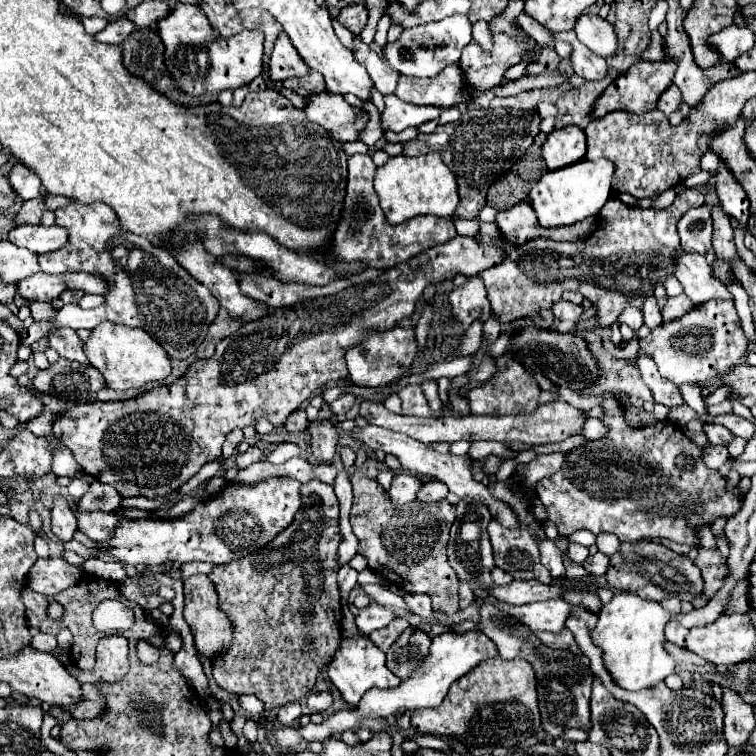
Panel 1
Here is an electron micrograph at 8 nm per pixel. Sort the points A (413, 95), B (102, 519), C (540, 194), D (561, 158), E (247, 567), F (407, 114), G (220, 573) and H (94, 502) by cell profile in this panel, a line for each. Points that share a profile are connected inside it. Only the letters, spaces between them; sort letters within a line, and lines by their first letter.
A
B
C
D
E G
F
H

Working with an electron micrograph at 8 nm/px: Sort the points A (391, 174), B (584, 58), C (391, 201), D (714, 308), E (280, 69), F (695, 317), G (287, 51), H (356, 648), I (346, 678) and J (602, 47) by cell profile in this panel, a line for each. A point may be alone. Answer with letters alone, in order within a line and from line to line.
A C
B
D F
E G
H I
J

